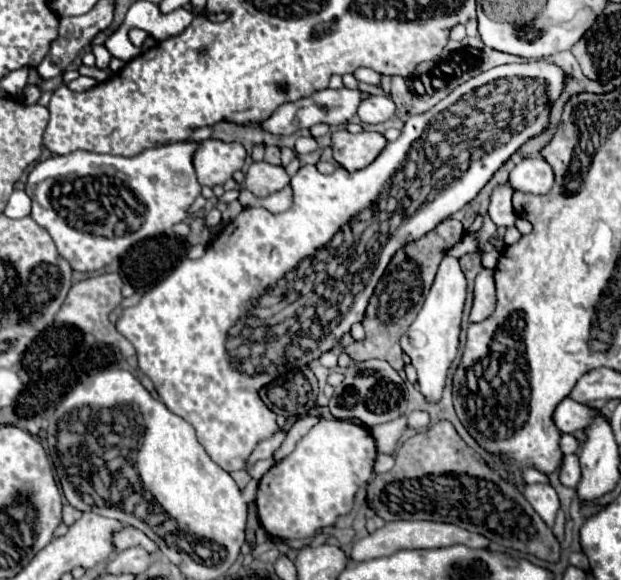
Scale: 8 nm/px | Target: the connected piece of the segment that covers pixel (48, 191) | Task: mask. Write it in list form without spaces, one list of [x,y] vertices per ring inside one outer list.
[[[174,142],[144,150],[138,156],[110,156],[76,150],[66,156],[52,156],[36,162],[28,174],[26,194],[32,198],[32,220],[52,236],[58,254],[68,260],[76,272],[96,272],[108,268],[132,244],[168,232],[174,224],[190,218],[190,206],[200,194],[200,182],[192,166],[192,154],[200,142]]]

